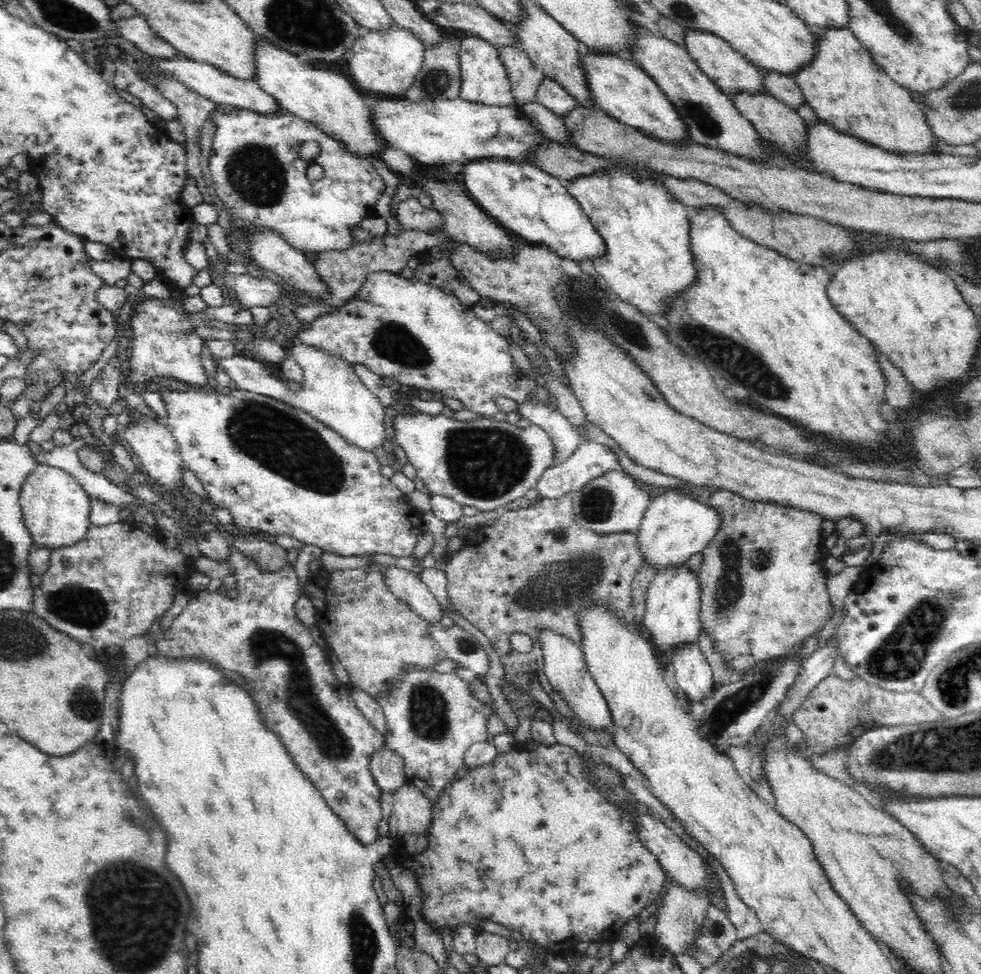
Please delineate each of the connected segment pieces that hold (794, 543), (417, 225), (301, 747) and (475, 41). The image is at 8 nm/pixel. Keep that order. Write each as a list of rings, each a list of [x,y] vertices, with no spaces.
[[[718,489],[717,491],[712,492],[708,505],[712,505],[712,507],[720,511],[720,515],[722,515],[722,524],[720,524],[720,528],[718,528],[718,532],[716,532],[714,539],[702,552],[704,561],[702,563],[702,568],[700,568],[700,573],[698,574],[701,585],[700,626],[702,629],[705,628],[711,640],[717,642],[717,650],[721,653],[726,665],[734,670],[735,674],[744,669],[749,669],[759,662],[769,662],[771,659],[777,658],[778,656],[792,654],[795,651],[798,651],[806,638],[820,632],[835,612],[827,590],[828,575],[825,573],[823,566],[826,560],[826,550],[823,549],[823,539],[820,537],[820,528],[822,528],[824,518],[822,518],[822,515],[820,514],[798,509],[796,507],[750,500],[740,495],[736,495],[736,493],[728,489]]]
[[[410,197],[396,206],[396,221],[405,230],[437,231],[444,229],[444,221],[434,208],[420,204],[419,198]]]
[[[230,545],[230,553],[227,561],[200,556],[195,559],[195,567],[211,580],[237,576],[236,598],[217,591],[192,591],[187,608],[174,619],[167,636],[157,640],[157,654],[172,658],[202,657],[222,670],[242,675],[252,688],[248,693],[252,695],[262,721],[280,736],[296,767],[316,785],[316,790],[322,793],[324,801],[344,822],[348,831],[366,845],[376,842],[378,826],[383,819],[380,805],[382,790],[370,771],[370,762],[372,753],[385,746],[385,736],[356,707],[350,688],[338,681],[324,650],[314,642],[310,629],[298,620],[296,602],[302,592],[302,575],[296,575],[295,567],[288,563],[279,572],[263,572],[258,563],[247,558],[234,545]]]
[[[467,36],[459,39],[461,90],[459,98],[472,103],[481,103],[488,107],[516,106],[511,83],[496,46],[478,36]]]

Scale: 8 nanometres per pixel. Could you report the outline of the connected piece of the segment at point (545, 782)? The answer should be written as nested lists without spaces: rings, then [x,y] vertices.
[[[556,743],[553,745],[540,744],[516,744],[510,752],[500,752],[490,764],[484,764],[478,768],[469,769],[463,778],[452,780],[440,798],[433,802],[432,821],[430,828],[426,832],[428,845],[424,854],[420,853],[418,858],[413,855],[402,859],[396,856],[398,864],[404,868],[410,868],[422,888],[424,894],[424,913],[426,921],[440,933],[440,928],[448,927],[453,930],[462,923],[466,923],[474,929],[476,934],[482,932],[478,920],[484,918],[503,924],[508,929],[519,930],[523,938],[534,941],[536,945],[547,949],[558,949],[564,945],[569,945],[582,938],[596,939],[599,933],[612,928],[618,920],[624,920],[624,924],[642,912],[644,908],[652,904],[658,894],[662,892],[666,876],[661,868],[661,864],[652,856],[637,837],[636,819],[631,814],[625,812],[625,808],[612,804],[604,795],[593,785],[588,766],[585,761],[570,746]]]

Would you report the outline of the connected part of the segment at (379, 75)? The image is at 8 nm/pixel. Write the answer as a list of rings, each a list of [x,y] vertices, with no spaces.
[[[394,23],[390,28],[380,29],[379,31],[369,31],[365,36],[358,37],[350,50],[347,57],[348,66],[350,66],[350,73],[352,73],[352,83],[360,92],[371,94],[379,97],[386,98],[400,98],[404,96],[404,92],[410,89],[414,84],[420,70],[423,68],[424,63],[424,44],[422,41],[406,29]]]

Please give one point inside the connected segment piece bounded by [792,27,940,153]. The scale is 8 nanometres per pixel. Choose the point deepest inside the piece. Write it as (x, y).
(845, 87)

